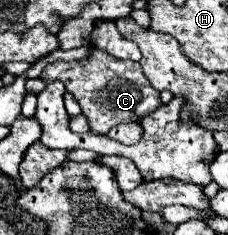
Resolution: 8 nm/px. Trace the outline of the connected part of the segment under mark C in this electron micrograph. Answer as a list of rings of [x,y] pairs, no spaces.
[[[90,46],[90,56],[84,60],[56,60],[48,64],[40,78],[46,84],[60,80],[66,86],[66,90],[80,104],[82,114],[88,118],[90,130],[94,134],[108,134],[110,128],[122,122],[140,122],[142,116],[152,114],[162,106],[160,94],[150,86],[150,80],[142,74],[138,62],[110,58],[110,54],[98,50],[96,46]]]

